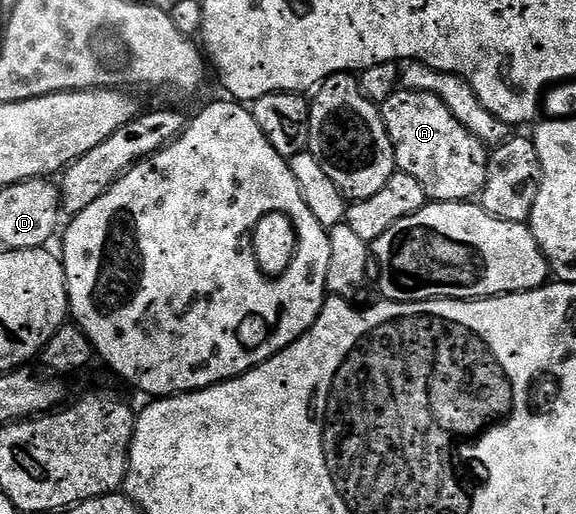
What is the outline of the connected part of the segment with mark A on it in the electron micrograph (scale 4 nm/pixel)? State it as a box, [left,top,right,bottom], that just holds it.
[379,90,490,202]

